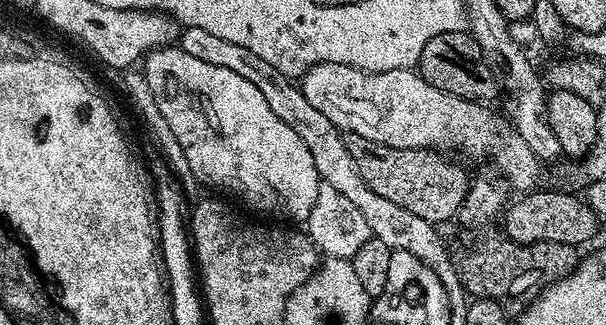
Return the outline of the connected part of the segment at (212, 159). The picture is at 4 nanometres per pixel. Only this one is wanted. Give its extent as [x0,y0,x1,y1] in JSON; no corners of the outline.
[143,45,322,225]

